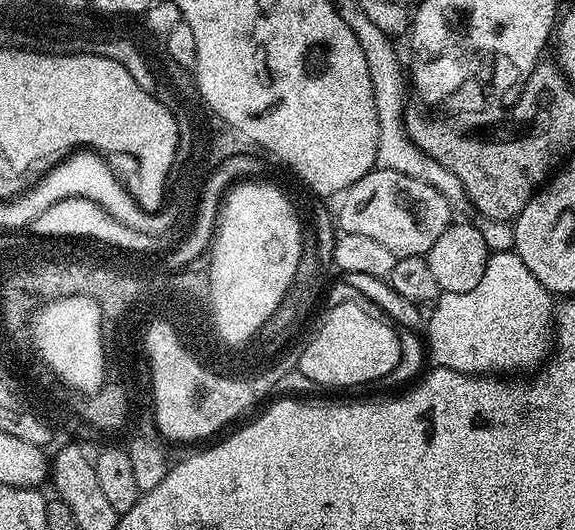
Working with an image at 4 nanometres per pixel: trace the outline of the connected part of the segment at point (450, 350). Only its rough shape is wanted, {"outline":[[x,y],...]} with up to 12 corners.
{"outline":[[484,220],[485,275],[426,318],[438,368],[538,370],[552,294]]}

